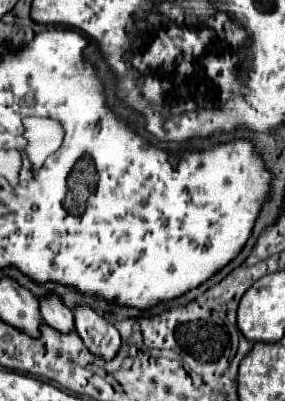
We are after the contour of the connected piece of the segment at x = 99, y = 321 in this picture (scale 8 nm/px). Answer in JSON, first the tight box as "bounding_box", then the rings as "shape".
{"bounding_box":[75,307,121,361],"shape":[[[77,307],[75,327],[79,337],[83,339],[83,343],[93,355],[99,355],[103,361],[115,359],[121,347],[121,337],[119,331],[109,321],[105,321],[89,307]]]}

